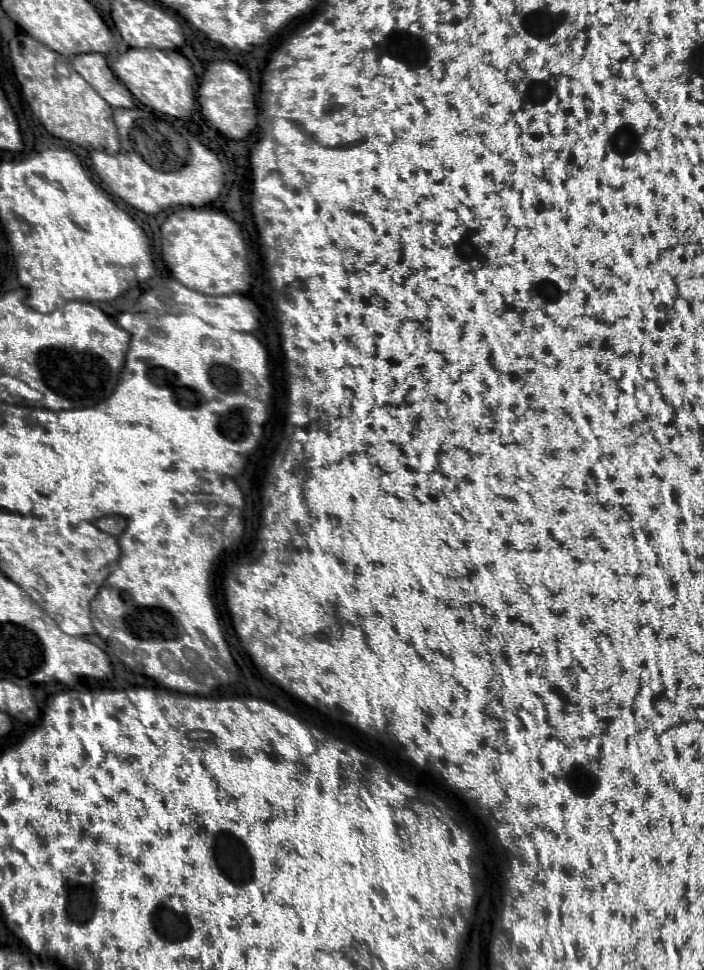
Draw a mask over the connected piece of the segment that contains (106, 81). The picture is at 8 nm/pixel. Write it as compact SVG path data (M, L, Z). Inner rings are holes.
M77 54L71 64L113 108L135 108L131 92L111 72L103 54Z

